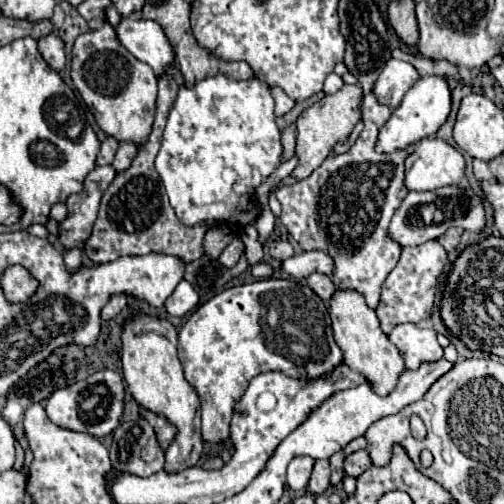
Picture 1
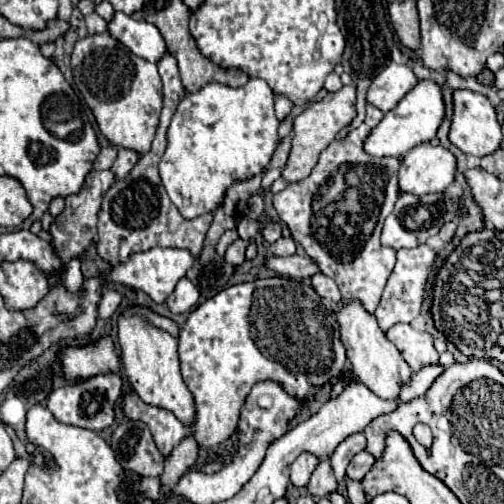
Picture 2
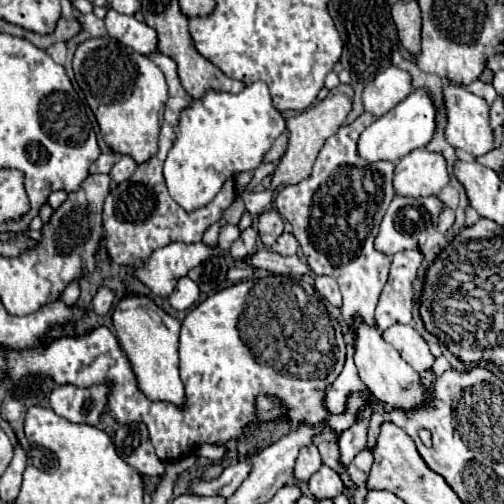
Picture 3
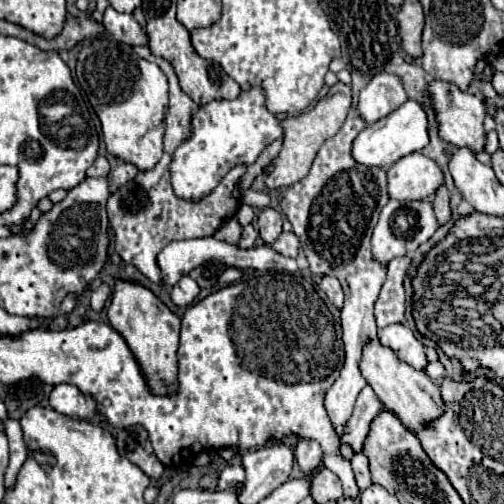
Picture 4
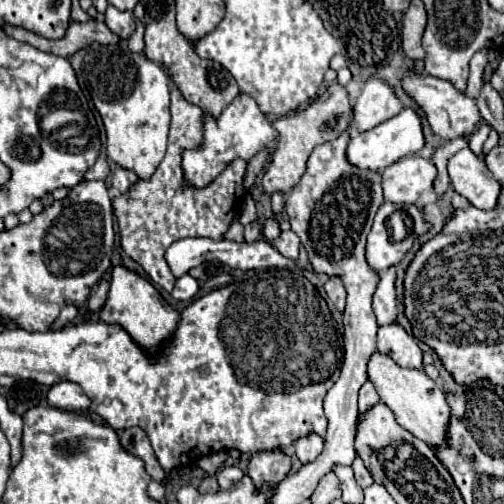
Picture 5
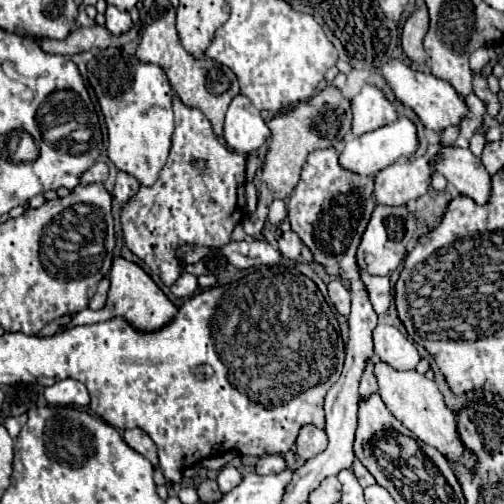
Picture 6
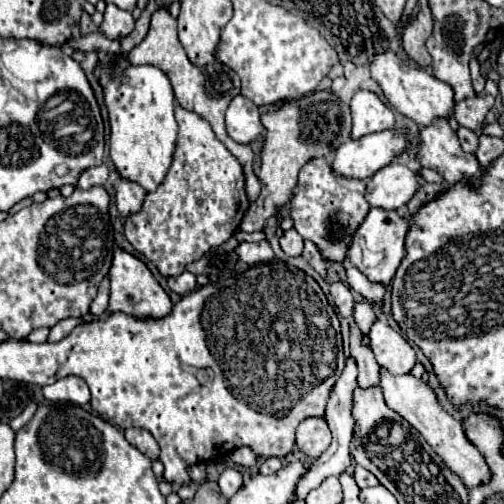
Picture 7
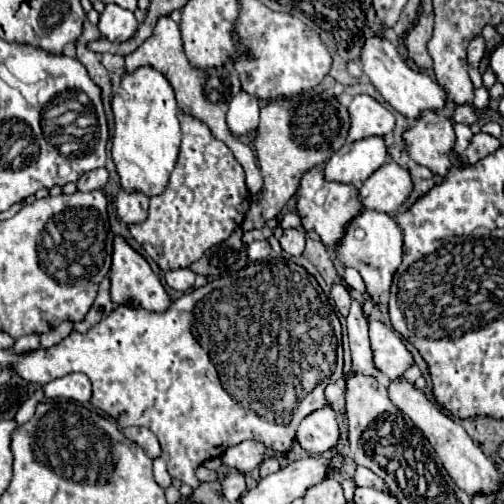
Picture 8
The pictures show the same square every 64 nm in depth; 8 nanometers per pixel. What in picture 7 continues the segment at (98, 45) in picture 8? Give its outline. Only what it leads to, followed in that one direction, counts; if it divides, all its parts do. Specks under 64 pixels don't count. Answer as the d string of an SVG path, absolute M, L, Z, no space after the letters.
M102 32L96 34L88 34L88 36L80 36L80 38L72 38L68 40L68 44L72 48L80 48L82 52L94 52L94 50L102 50L102 52L120 52L120 42L118 40L108 40Z

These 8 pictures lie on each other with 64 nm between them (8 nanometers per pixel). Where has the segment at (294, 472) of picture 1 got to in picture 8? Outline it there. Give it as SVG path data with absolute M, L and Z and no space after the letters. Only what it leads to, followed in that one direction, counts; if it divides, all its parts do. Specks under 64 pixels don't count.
M328 404L312 414L308 414L298 428L298 442L300 446L314 454L326 454L336 440L340 438L340 428L338 428L338 420L336 420L336 410Z

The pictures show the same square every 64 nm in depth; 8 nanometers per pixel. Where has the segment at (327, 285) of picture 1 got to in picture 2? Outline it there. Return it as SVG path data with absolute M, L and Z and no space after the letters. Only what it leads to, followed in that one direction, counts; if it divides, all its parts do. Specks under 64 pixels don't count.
M314 274L312 276L312 286L314 286L314 290L320 298L326 298L334 304L340 304L340 290L338 290L338 286L332 278L328 278L324 274Z

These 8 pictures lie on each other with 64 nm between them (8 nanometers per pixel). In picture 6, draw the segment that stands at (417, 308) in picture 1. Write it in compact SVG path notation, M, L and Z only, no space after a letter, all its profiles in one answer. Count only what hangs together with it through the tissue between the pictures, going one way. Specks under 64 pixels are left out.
M360 272L360 280L364 284L364 290L368 292L370 304L374 306L378 316L384 316L388 312L390 300L392 300L392 288L390 288L390 278L382 276L370 276L366 272Z

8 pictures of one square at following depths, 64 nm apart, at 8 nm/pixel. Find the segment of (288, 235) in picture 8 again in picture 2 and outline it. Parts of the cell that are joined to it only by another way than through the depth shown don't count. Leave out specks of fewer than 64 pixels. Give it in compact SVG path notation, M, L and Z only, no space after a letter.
M280 238L270 246L270 252L276 256L292 256L296 254L296 244L292 238Z

